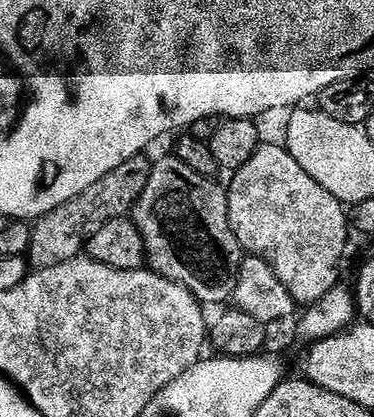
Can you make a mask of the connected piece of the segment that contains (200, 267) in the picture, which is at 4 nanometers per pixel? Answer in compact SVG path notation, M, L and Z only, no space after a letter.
M169 155L154 164L151 179L147 179L147 187L131 214L131 220L137 224L141 240L145 243L148 268L187 287L187 291L195 294L205 307L221 305L232 298L243 260L239 239L235 239L235 231L231 231L229 194L224 184L217 183L214 178L199 175L199 171L191 171L191 167L175 155Z

